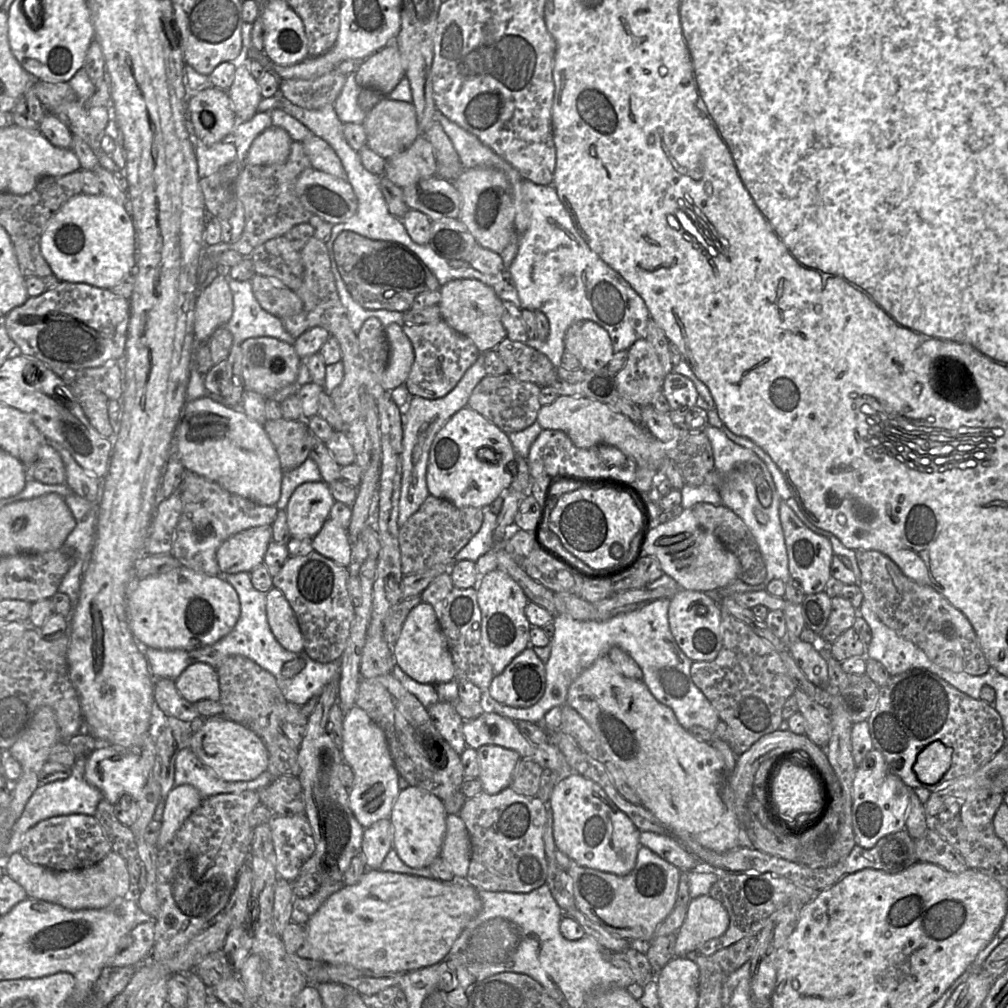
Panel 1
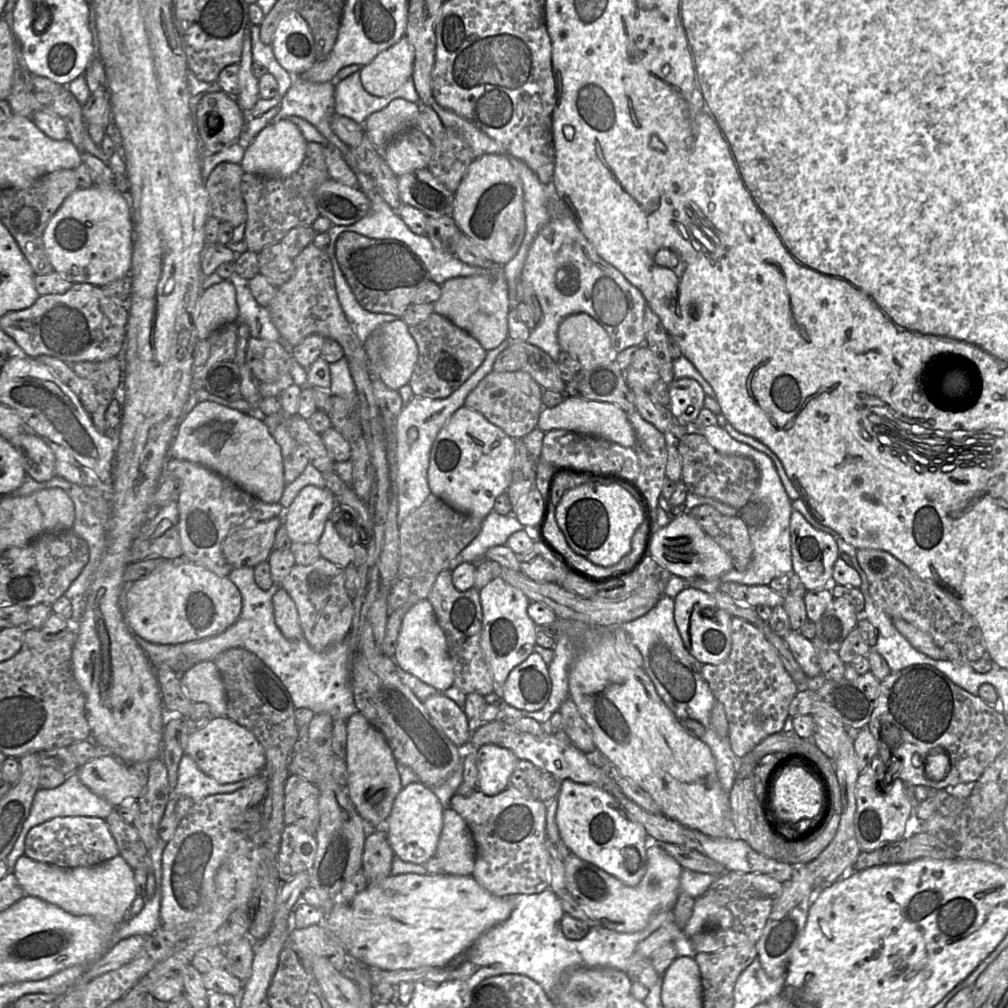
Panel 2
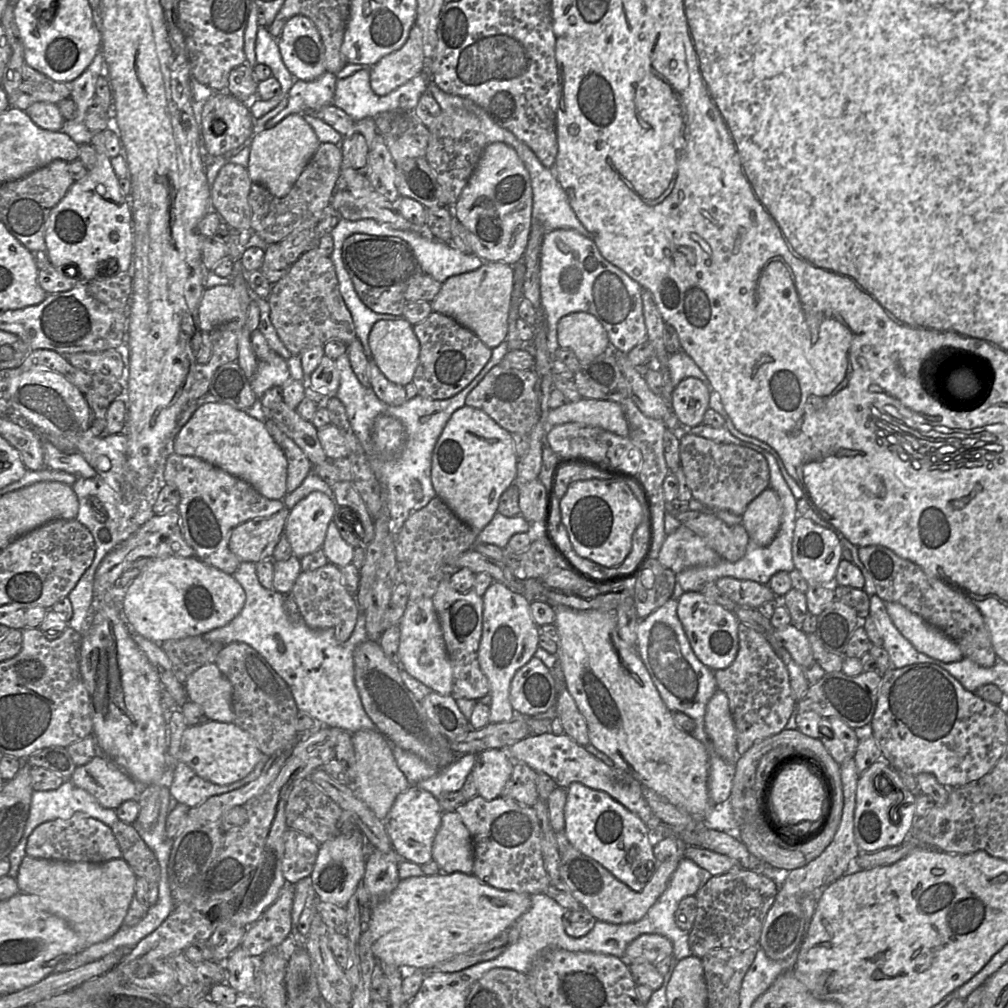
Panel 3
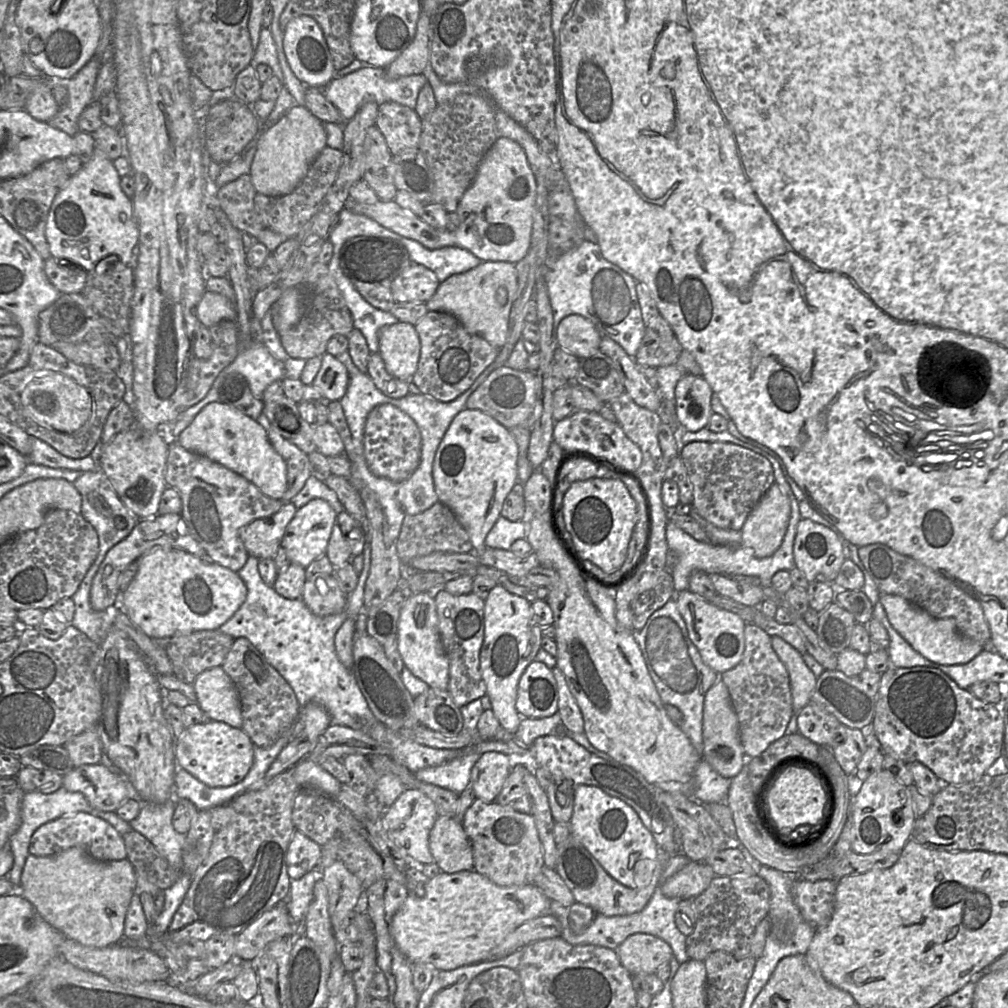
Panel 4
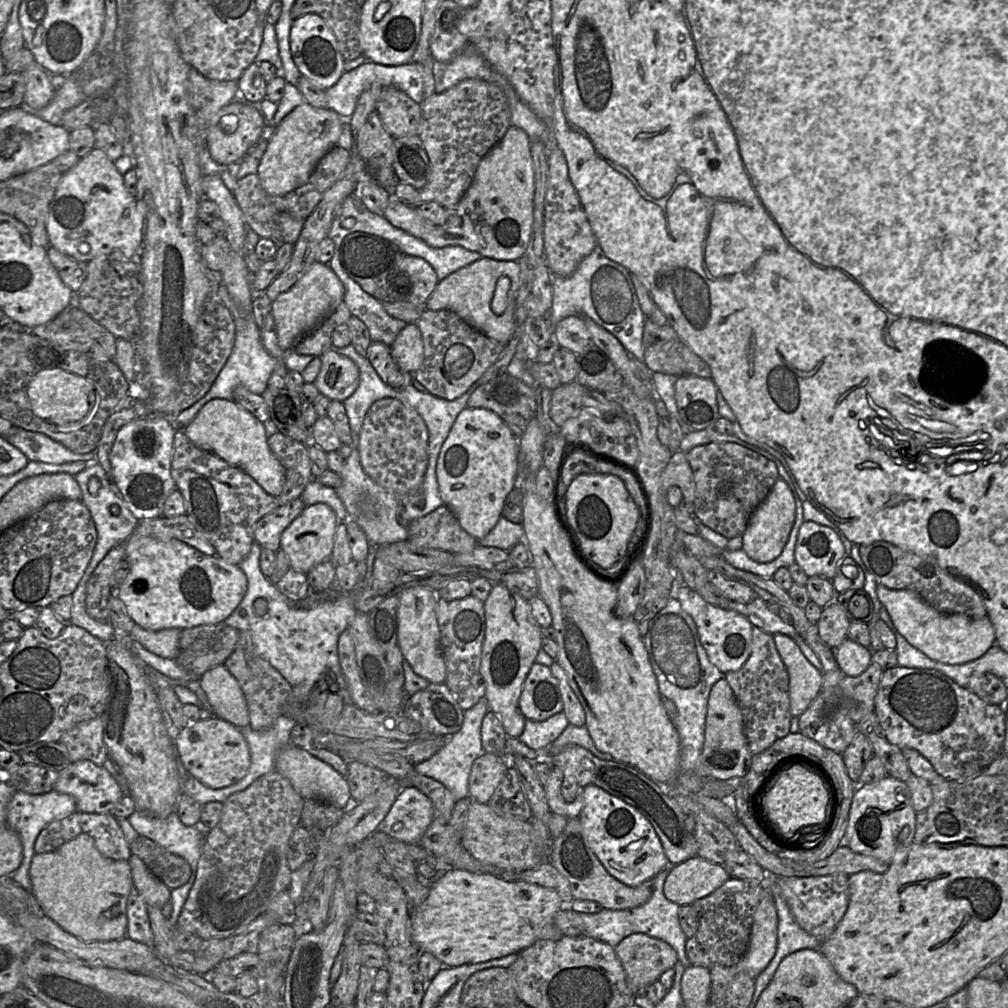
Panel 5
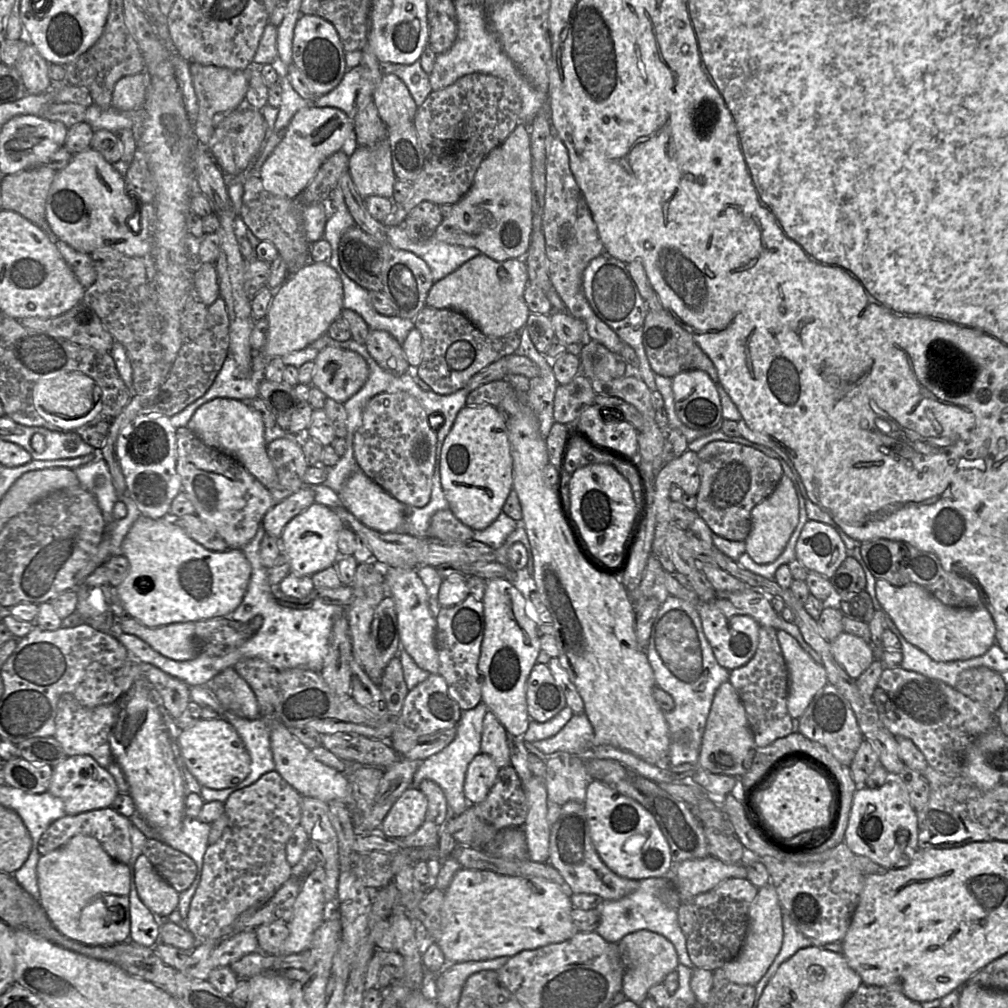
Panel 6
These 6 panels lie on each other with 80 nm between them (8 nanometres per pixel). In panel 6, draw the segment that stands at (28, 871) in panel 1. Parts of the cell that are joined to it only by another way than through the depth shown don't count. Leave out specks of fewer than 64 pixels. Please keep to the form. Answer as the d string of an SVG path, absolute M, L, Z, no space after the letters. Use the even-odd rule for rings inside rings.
M72 837L58 849L40 856L36 871L39 904L60 933L90 946L109 946L129 940L129 866L113 860L94 837Z

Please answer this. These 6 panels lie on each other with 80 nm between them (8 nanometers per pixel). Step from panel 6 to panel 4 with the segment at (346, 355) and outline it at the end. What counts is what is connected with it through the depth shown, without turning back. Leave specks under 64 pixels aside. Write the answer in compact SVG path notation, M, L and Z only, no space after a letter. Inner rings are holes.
M324 353L322 365L317 373L313 386L319 389L324 399L340 401L347 392L349 375L346 366L336 356Z

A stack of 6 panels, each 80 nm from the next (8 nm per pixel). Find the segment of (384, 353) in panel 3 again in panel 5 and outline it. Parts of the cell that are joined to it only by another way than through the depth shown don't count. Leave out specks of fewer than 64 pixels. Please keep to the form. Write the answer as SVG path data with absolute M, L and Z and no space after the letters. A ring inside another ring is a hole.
M408 323L390 345L400 369L415 374L424 360L424 343L417 323Z

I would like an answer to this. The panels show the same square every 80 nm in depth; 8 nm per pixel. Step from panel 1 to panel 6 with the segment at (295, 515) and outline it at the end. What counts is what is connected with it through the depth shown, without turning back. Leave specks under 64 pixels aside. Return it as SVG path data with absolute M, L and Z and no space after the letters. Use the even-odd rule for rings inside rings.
M318 503L294 517L280 537L281 549L289 561L291 573L312 577L315 573L336 565L340 557L337 541L343 526L333 509Z

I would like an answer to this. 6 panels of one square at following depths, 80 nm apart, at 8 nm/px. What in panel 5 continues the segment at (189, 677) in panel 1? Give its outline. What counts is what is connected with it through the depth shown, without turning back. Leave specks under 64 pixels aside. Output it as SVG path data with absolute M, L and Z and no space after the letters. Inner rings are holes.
M224 665L208 669L199 678L214 716L237 728L249 725L245 696L233 675Z

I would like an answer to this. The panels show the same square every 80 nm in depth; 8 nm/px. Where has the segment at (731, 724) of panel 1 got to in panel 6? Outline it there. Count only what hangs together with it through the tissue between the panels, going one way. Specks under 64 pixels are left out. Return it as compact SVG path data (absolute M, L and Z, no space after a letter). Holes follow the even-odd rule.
M760 626L755 654L745 665L731 670L728 681L744 706L757 747L765 747L792 733L792 717L787 709L788 670L777 639L777 629Z

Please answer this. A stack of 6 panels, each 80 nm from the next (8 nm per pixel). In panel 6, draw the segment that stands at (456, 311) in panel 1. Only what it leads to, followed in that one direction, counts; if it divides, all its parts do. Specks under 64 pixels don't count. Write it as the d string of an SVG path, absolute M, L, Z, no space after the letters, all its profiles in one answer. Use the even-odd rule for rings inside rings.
M481 253L435 282L428 293L426 305L456 310L464 314L485 335L500 338L510 333L519 333L525 327L531 314L524 300L528 283L527 265L523 258L498 262ZM500 269L505 270L504 280L498 275Z

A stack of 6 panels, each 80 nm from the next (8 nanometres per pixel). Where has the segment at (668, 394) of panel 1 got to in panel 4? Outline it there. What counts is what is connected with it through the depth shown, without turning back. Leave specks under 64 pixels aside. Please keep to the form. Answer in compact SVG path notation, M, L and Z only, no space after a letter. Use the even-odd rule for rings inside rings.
M685 374L675 388L676 413L684 429L698 431L707 427L713 413L711 386L702 376Z

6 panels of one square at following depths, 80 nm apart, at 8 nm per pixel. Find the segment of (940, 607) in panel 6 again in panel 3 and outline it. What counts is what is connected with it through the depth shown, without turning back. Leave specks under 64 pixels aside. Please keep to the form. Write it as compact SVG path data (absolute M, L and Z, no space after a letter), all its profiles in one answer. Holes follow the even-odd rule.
M885 602L885 607L895 627L919 652L945 663L964 658L954 641L919 615L895 602Z

